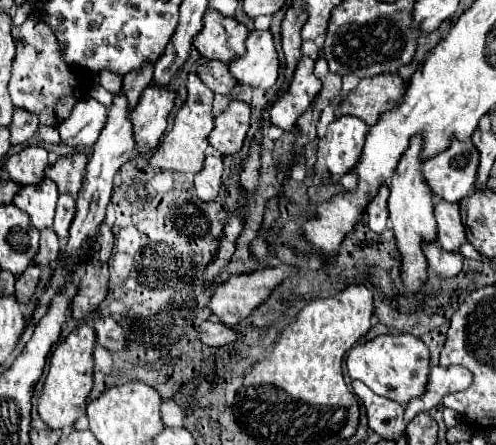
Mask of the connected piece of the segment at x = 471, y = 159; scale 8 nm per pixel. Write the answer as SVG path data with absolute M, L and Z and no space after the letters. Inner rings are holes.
M452 140L452 144L422 164L424 178L436 198L458 202L470 194L478 174L478 148L472 142Z

